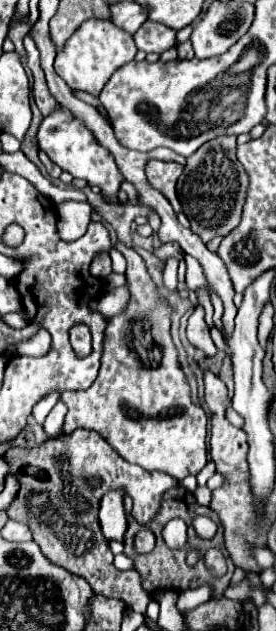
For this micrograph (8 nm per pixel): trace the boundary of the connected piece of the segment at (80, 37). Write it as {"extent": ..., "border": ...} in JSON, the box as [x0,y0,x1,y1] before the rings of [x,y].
{"extent":[55,18,137,96],"border":[[[91,18],[85,20],[67,40],[67,44],[57,52],[55,56],[55,72],[67,82],[69,88],[85,90],[93,96],[97,96],[105,82],[113,76],[115,70],[119,70],[123,64],[131,62],[137,54],[135,42],[131,34],[119,30],[113,22],[103,18]]]}

